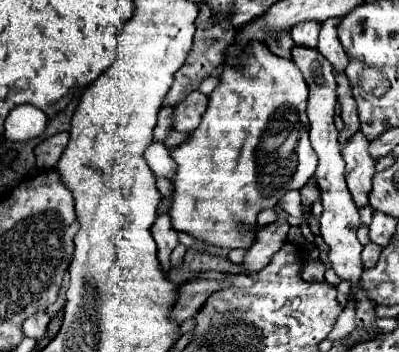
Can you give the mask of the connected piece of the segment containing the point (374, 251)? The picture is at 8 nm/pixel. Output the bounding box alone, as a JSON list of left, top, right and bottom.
[362,243,380,267]

